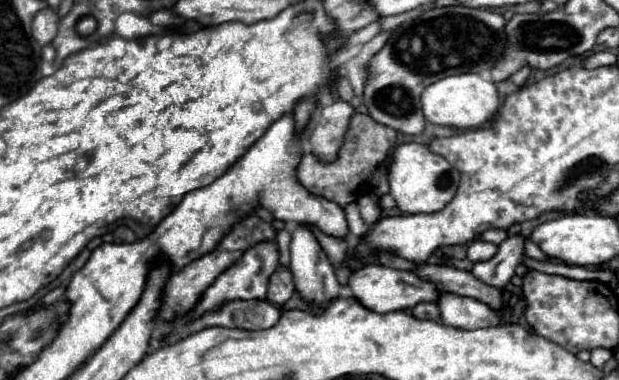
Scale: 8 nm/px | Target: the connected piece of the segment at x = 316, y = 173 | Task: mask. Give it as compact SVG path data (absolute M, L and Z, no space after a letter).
M354 113L336 161L322 163L316 155L308 153L308 155L302 157L302 161L298 165L298 179L308 189L328 187L328 201L334 201L340 207L346 207L348 203L358 201L362 187L368 189L370 175L386 161L388 151L392 151L394 145L396 145L396 137L398 137L398 133L392 127L386 127L386 125L370 119L370 115Z

